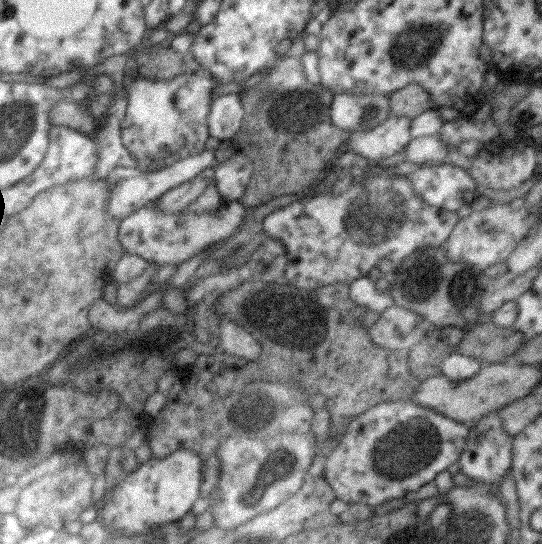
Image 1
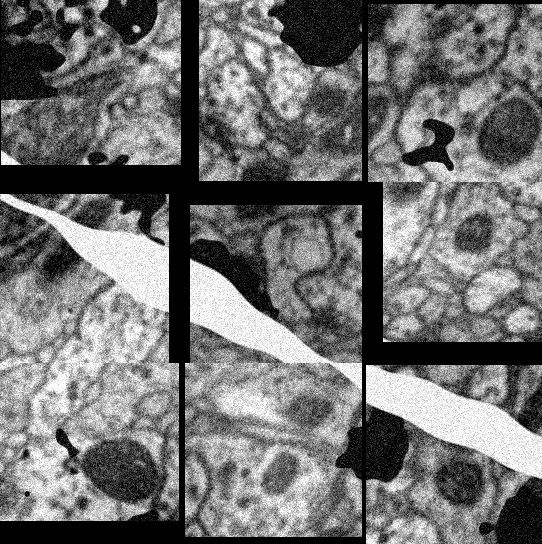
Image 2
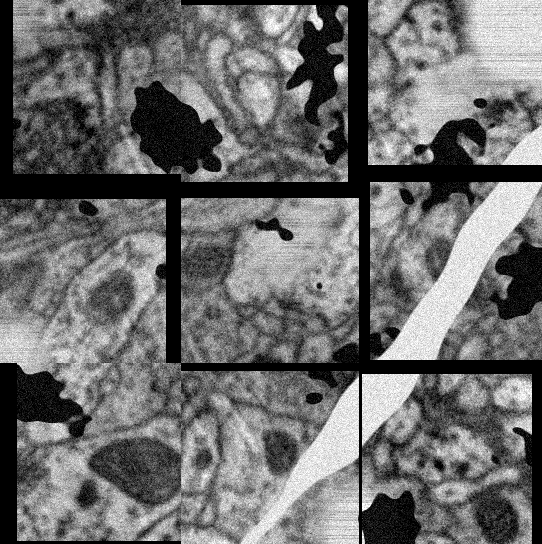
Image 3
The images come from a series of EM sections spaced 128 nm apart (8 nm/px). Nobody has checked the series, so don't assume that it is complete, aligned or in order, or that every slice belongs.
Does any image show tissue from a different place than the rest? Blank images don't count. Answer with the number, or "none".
none

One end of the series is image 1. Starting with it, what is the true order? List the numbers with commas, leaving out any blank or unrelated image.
1, 2, 3

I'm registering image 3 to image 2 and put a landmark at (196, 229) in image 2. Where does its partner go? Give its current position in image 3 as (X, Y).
(140, 244)

